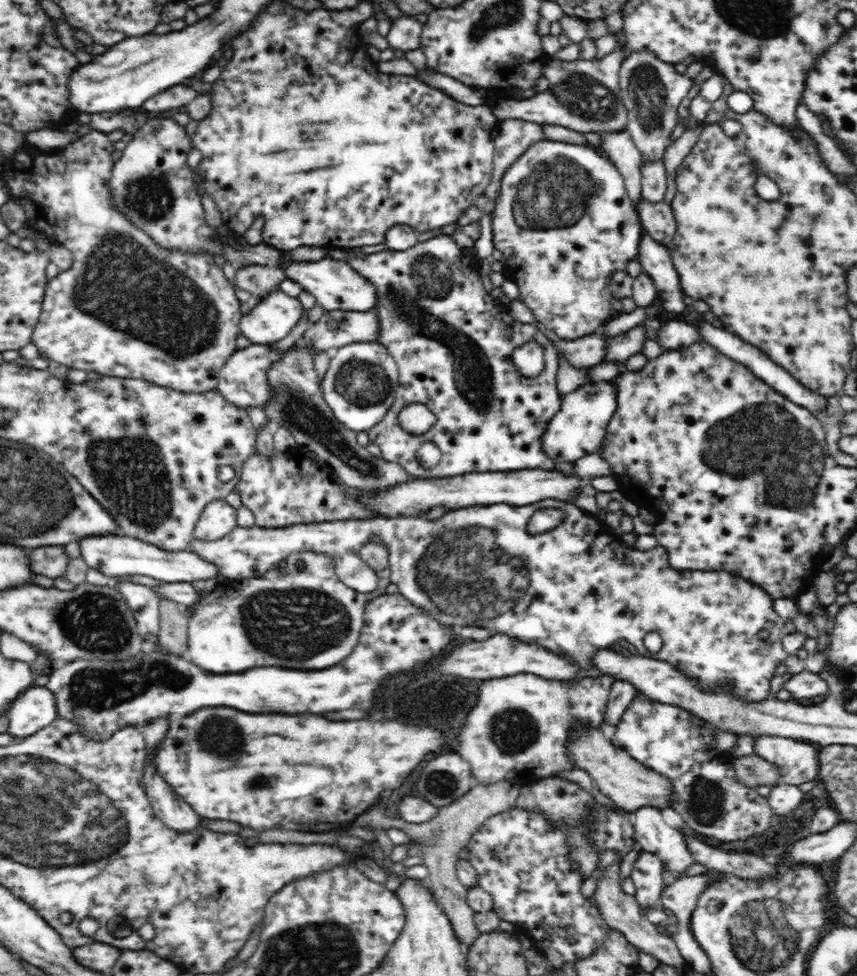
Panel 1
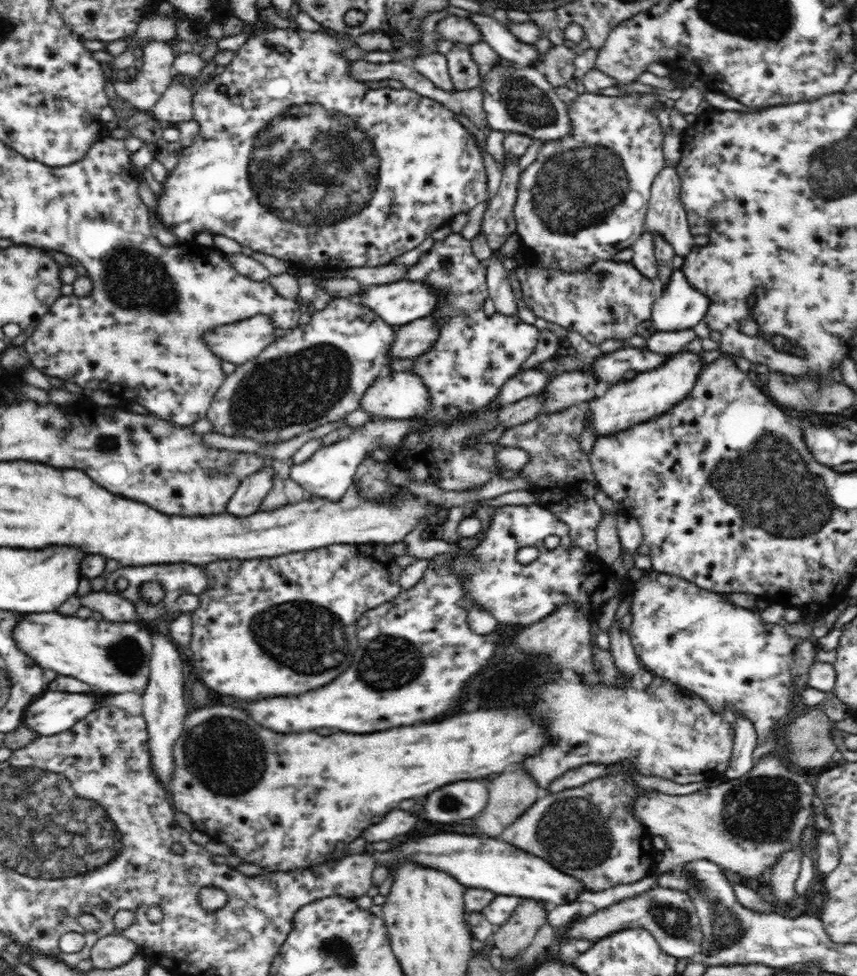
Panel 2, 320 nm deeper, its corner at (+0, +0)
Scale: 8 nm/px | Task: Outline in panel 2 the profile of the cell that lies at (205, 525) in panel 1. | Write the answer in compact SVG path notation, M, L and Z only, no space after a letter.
M268 464L261 468L260 471L247 476L240 482L236 492L226 504L226 512L234 516L250 516L260 511L260 502L266 498L270 492L272 484L278 475Z

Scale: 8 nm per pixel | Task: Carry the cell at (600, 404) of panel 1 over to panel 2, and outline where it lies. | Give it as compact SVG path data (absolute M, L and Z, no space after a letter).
M684 350L666 359L659 367L637 373L632 379L610 384L602 396L588 400L589 412L585 423L590 422L590 427L601 437L664 415L669 412L668 408L672 408L674 404L684 400L688 392L692 392L694 382L698 380L698 374L702 372L704 364L698 354Z

